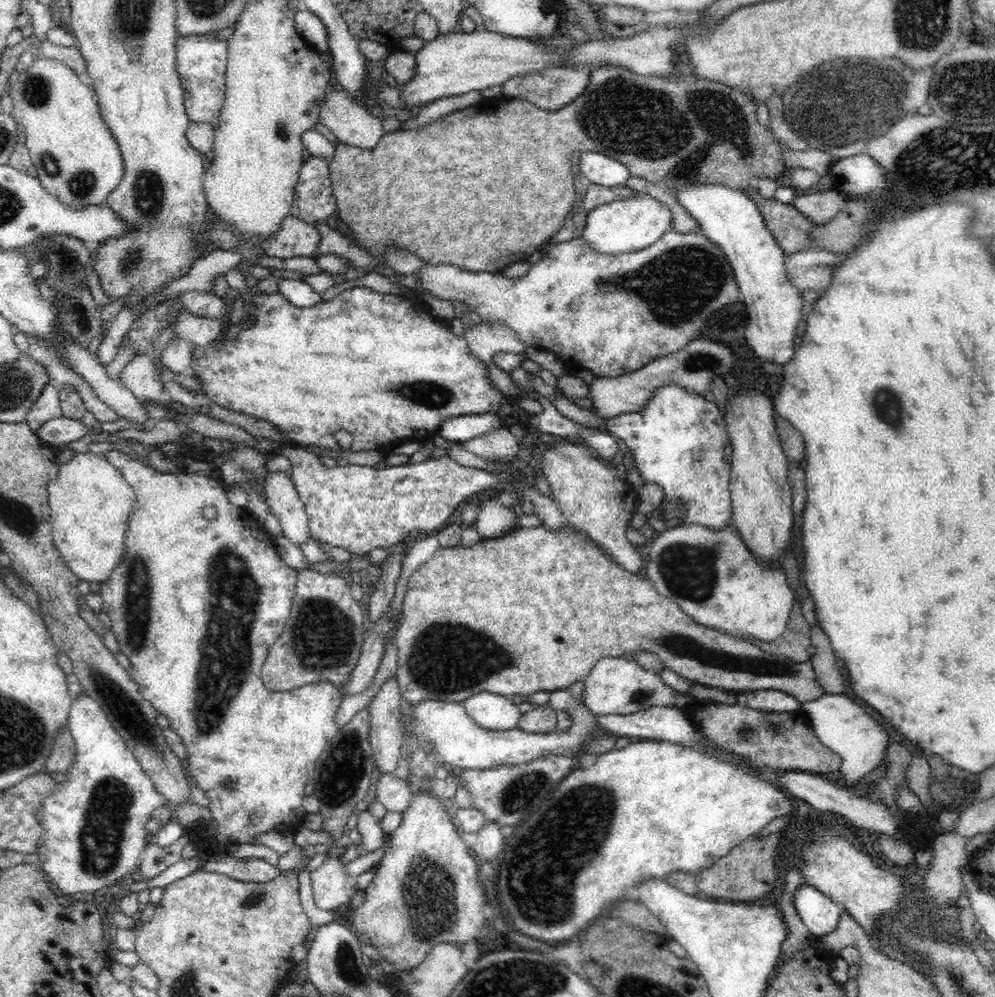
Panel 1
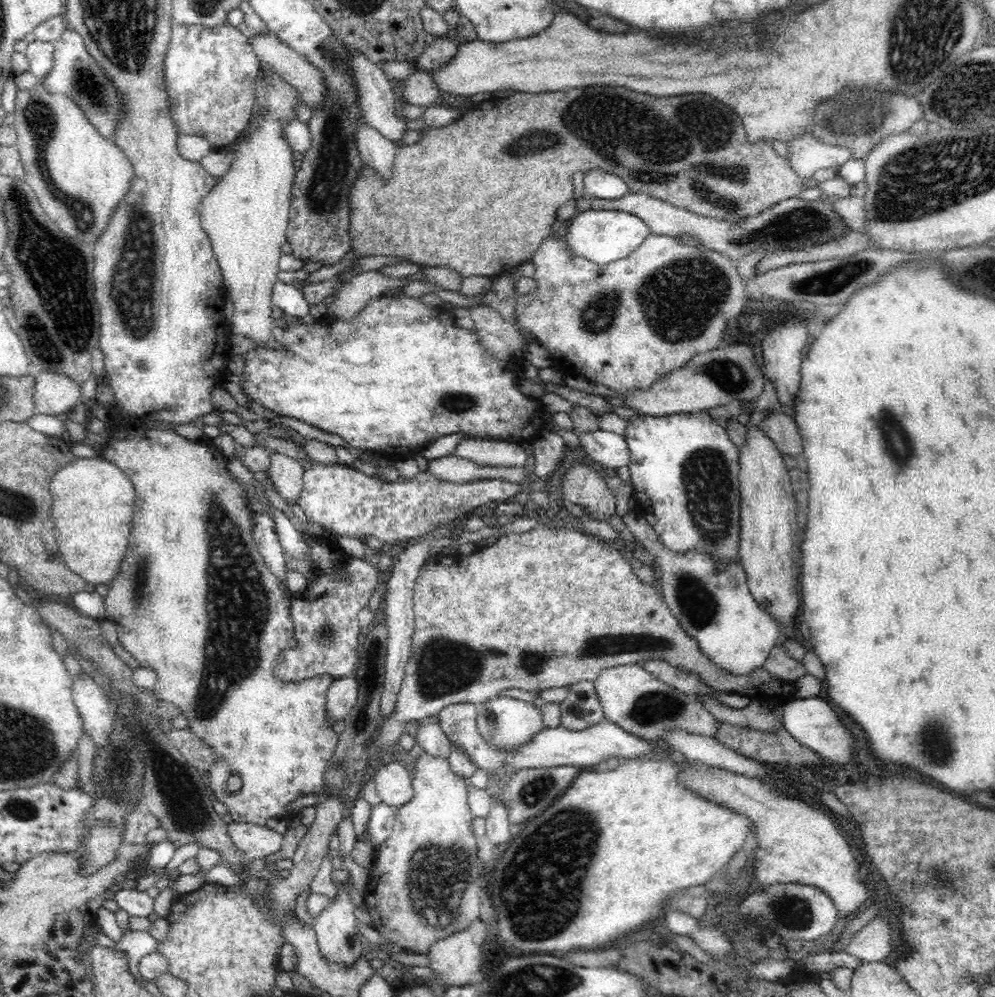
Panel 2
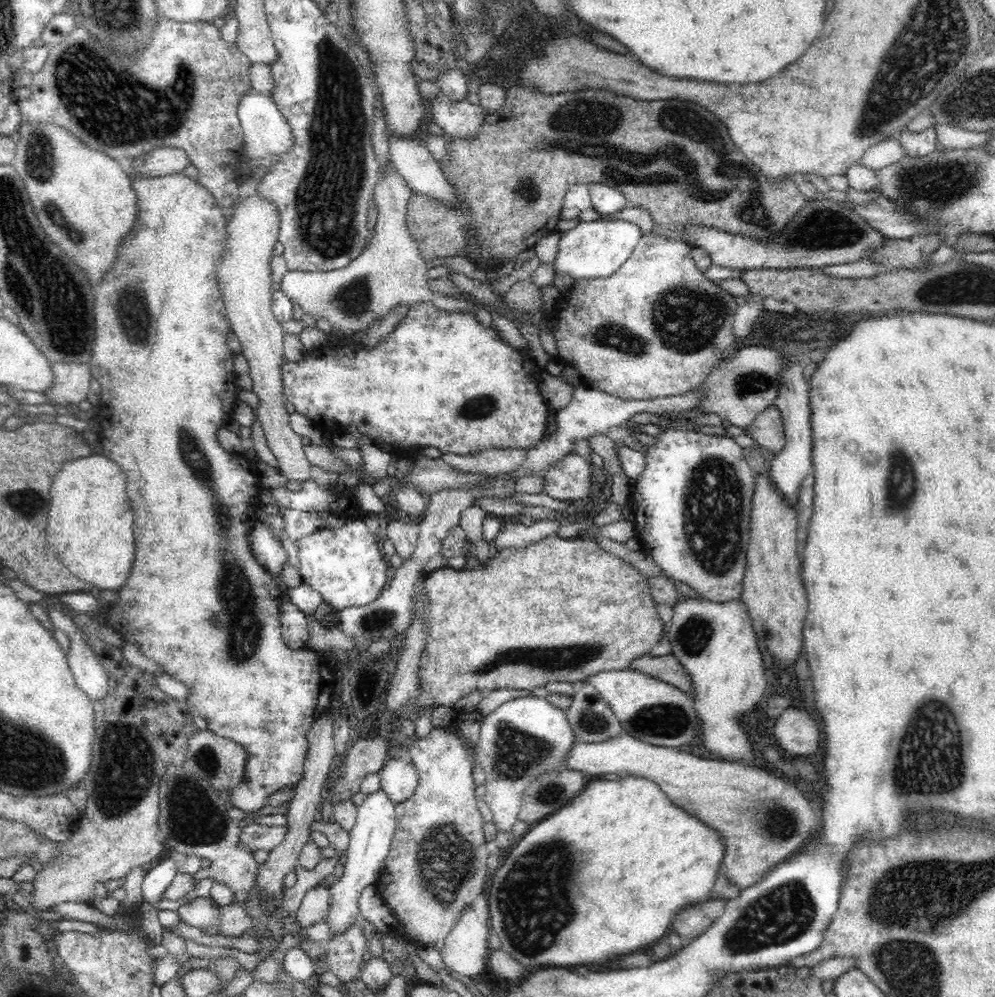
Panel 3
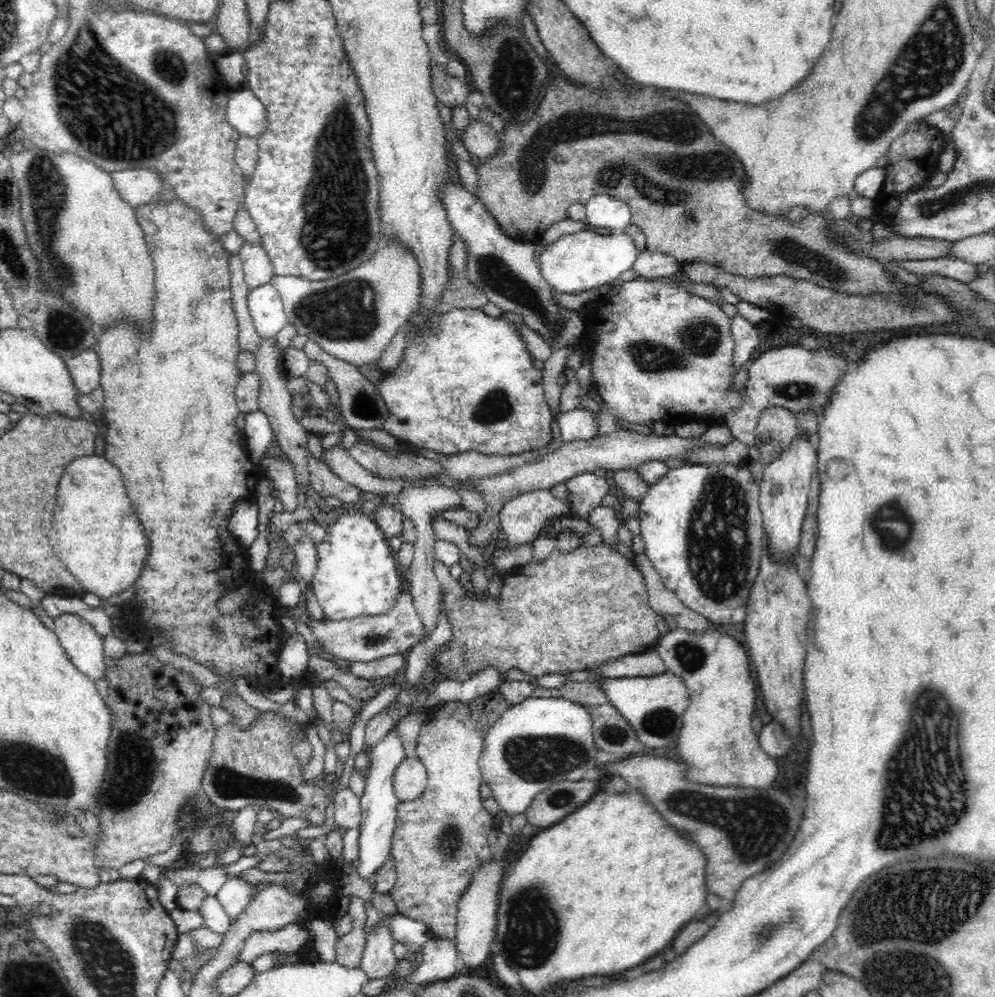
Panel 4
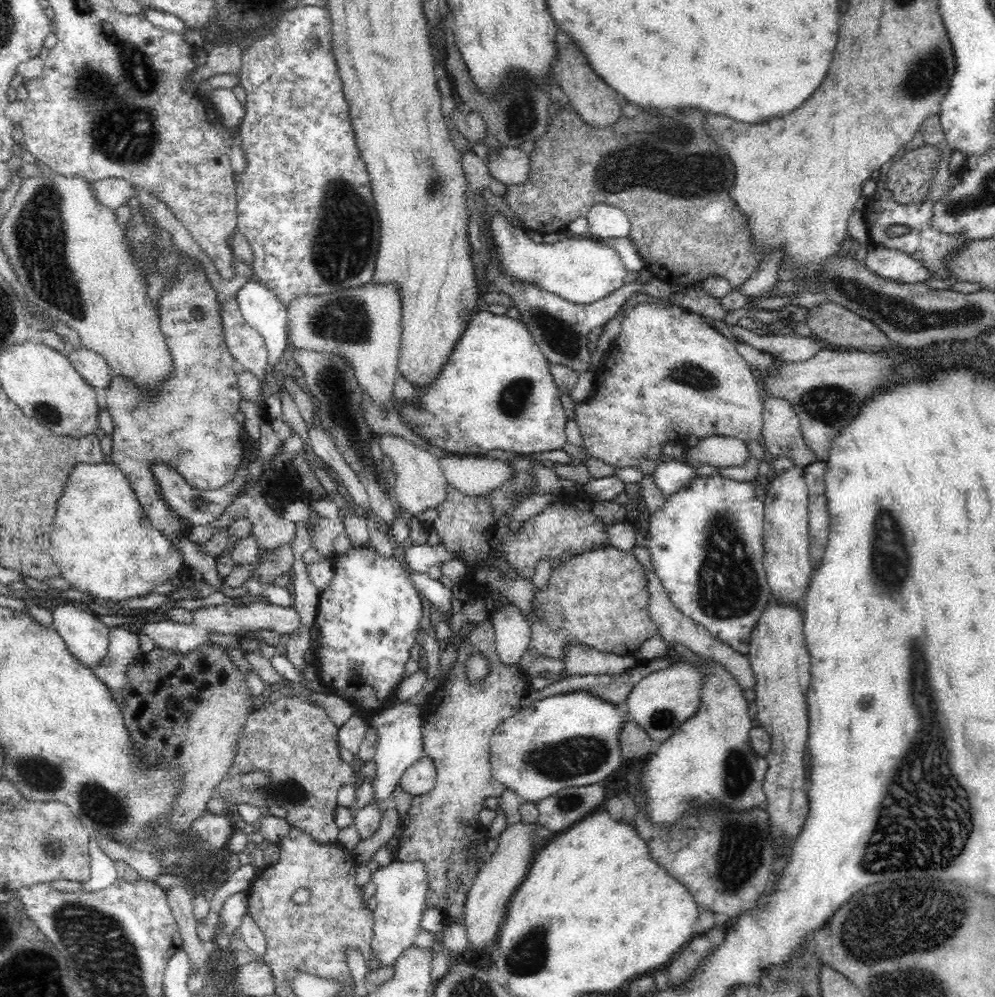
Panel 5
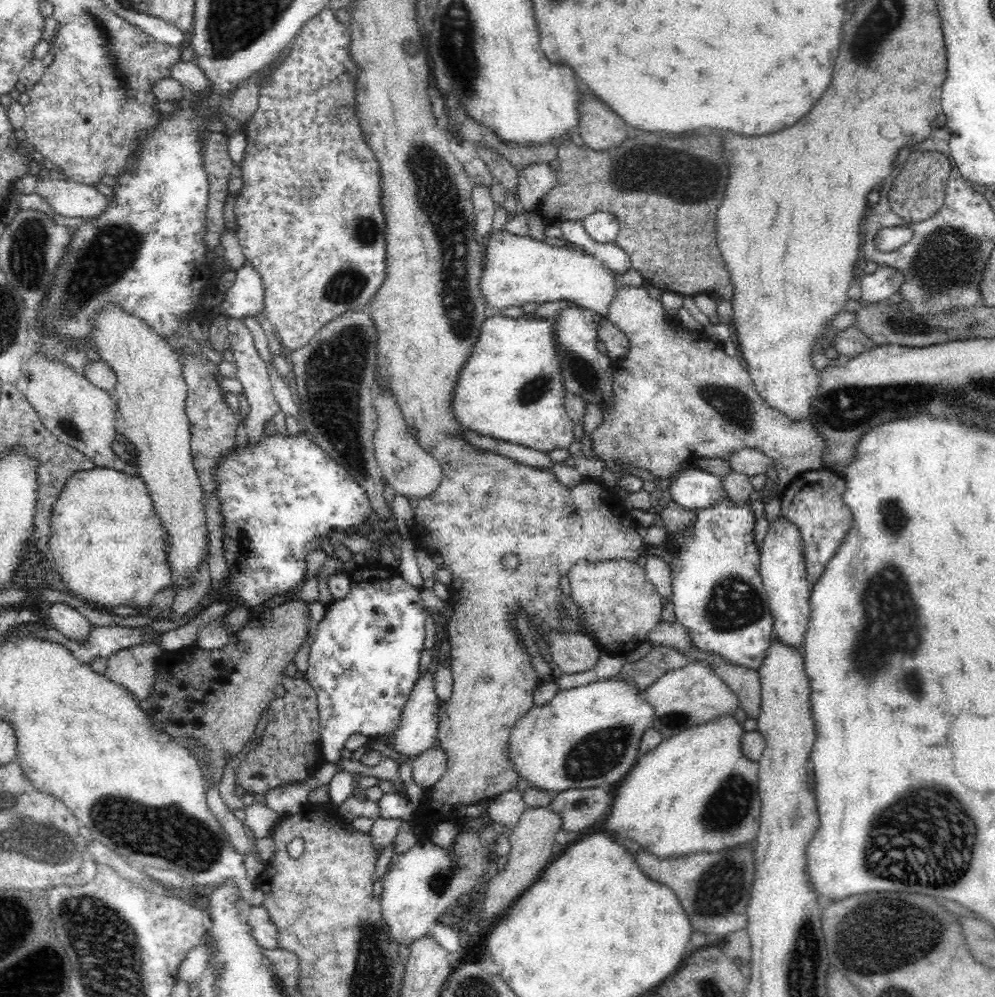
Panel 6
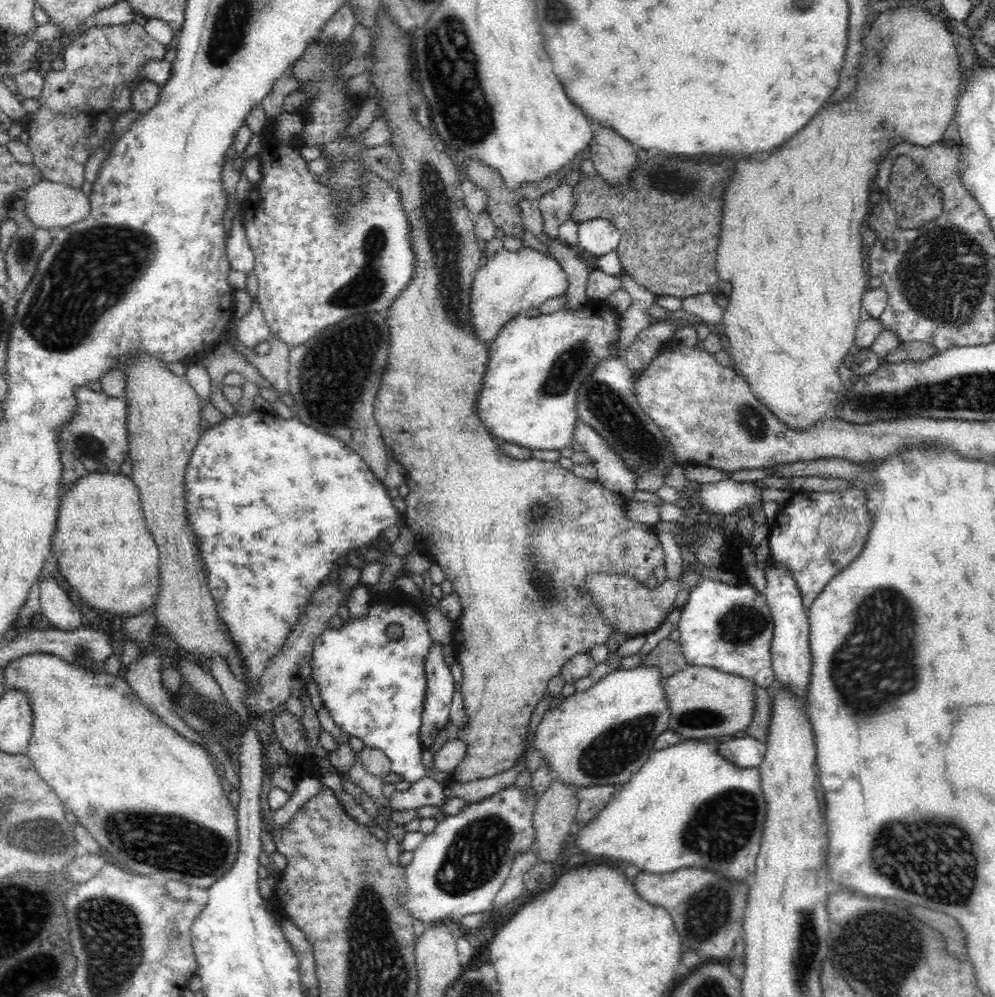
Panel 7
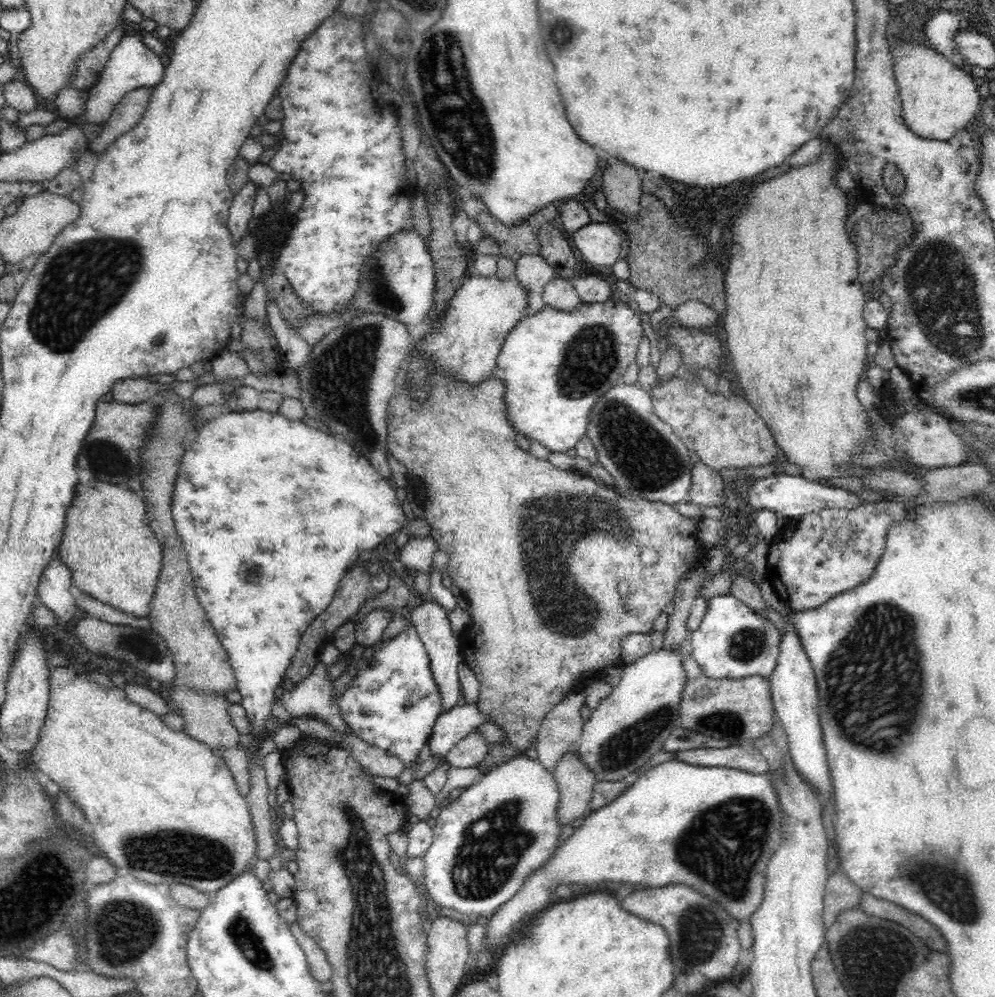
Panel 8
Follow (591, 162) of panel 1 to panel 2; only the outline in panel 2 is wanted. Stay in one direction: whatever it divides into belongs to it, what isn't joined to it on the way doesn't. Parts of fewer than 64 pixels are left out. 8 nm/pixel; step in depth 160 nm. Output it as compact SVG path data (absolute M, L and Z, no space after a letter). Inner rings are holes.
M590 169L583 180L585 191L590 198L618 200L629 192L626 183L618 175L602 169Z

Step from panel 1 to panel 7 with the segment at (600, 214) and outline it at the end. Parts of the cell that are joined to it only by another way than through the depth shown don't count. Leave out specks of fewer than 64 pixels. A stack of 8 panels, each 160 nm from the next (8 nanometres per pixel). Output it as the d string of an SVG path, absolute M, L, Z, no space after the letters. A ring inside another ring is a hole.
M531 247L519 251L500 249L492 258L483 261L474 274L470 294L470 315L472 335L487 348L496 340L499 330L516 316L525 314L531 308L565 294L567 279L560 263L548 255L542 255Z

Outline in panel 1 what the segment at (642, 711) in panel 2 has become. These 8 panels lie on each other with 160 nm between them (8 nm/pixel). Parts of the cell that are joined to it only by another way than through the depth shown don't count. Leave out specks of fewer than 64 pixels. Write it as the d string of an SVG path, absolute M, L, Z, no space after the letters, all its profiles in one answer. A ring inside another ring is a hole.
M606 657L595 662L590 674L585 678L583 702L594 715L629 715L645 711L653 706L672 707L687 711L693 702L692 695L684 695L670 688L660 675L642 668L634 659L626 657Z

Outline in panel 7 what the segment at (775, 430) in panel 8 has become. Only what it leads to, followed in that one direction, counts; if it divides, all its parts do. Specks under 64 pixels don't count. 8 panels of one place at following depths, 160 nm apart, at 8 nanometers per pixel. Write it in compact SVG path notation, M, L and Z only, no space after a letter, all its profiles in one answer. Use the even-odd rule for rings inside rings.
M901 7L893 10L884 10L880 16L870 24L866 32L866 50L862 58L862 72L856 86L854 96L850 96L840 106L826 106L820 110L810 124L800 130L790 142L774 150L774 154L766 162L752 162L752 160L740 160L734 166L734 178L732 184L726 190L724 196L724 214L722 214L721 237L717 248L717 275L721 282L730 284L732 292L728 296L726 308L723 312L724 339L730 345L728 355L731 366L746 381L754 397L770 410L785 426L796 433L812 430L816 424L824 422L831 417L837 409L837 400L840 393L845 391L846 383L840 379L838 369L842 364L848 364L848 358L855 345L856 329L862 324L861 309L864 294L867 292L869 276L864 273L863 246L860 240L860 232L865 226L865 218L868 216L868 192L872 188L872 176L876 172L876 164L884 158L884 153L896 142L911 142L918 146L930 146L938 142L944 136L944 132L955 120L955 110L962 93L964 79L958 61L958 54L952 39L948 25L938 15L923 12L916 7Z

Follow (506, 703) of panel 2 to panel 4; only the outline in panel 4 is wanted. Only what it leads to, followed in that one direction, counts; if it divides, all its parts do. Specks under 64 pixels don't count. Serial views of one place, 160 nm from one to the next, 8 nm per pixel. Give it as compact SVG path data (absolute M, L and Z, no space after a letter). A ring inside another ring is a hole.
M527 698L512 705L487 730L480 758L480 769L484 782L492 790L492 797L512 817L520 814L533 802L538 794L562 781L584 780L586 770L596 770L599 746L594 742L593 718L586 706L566 698Z

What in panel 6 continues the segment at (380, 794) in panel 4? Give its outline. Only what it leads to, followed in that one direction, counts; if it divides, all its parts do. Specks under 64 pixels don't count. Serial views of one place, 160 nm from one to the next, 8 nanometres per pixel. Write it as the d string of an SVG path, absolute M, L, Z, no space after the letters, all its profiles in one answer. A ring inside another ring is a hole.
M424 670L412 689L401 712L401 725L393 734L393 744L400 756L418 757L424 751L437 746L439 729L439 706L442 704L434 688L435 672Z

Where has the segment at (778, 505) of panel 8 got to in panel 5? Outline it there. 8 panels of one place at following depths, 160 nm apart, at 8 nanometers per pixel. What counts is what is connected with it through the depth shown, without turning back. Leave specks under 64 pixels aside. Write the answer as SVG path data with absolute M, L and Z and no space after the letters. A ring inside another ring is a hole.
M666 461L655 468L652 477L665 496L669 497L671 494L676 494L679 490L685 489L700 476L697 476L695 467L687 463Z

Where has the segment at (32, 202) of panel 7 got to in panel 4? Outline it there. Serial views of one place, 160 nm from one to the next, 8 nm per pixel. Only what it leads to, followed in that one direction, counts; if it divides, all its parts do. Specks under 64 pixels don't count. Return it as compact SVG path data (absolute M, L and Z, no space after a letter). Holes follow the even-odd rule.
M152 169L119 170L110 173L114 191L134 210L153 201L162 190L162 179Z

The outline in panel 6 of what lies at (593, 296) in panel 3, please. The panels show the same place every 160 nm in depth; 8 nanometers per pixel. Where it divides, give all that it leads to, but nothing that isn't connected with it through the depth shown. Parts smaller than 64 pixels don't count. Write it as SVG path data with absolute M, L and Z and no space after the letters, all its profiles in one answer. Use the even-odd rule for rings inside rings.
M625 286L618 290L607 320L630 339L630 354L613 364L615 403L602 426L592 432L594 452L601 460L610 463L619 456L621 462L645 468L649 477L665 479L692 458L729 460L737 450L748 448L773 458L782 489L803 472L825 468L823 456L829 446L808 418L792 421L772 408L758 394L738 357L726 356L722 347L714 344L703 331L689 331L678 321L668 320L661 301L652 300L644 287Z

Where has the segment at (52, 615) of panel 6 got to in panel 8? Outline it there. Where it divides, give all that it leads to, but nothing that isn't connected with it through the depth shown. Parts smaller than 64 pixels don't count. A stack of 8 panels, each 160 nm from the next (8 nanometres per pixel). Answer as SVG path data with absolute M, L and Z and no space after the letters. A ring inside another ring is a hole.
M55 551L53 558L48 562L48 565L42 572L37 588L37 595L40 597L40 600L54 612L58 620L66 623L71 620L77 609L75 605L75 596L72 593L73 585L69 568L66 567L66 564Z

